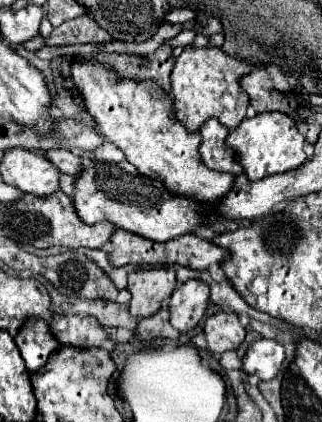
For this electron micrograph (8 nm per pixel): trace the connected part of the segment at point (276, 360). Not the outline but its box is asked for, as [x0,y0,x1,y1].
[243,339,285,381]

